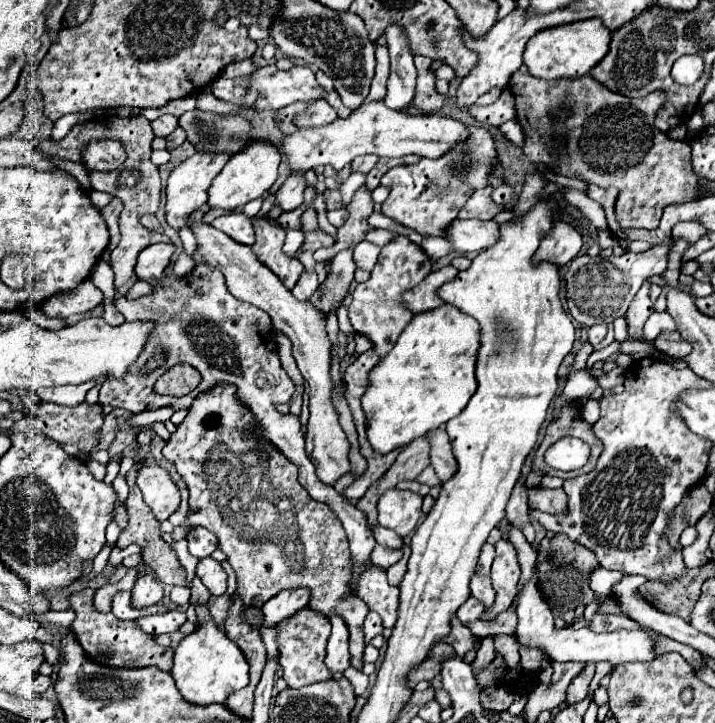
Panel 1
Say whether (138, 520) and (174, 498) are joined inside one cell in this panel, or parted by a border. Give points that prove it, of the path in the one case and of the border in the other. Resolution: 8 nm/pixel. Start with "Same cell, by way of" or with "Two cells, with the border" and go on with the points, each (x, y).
Two cells, with the border (145, 465), (140, 469), (137, 478), (137, 484), (141, 489), (143, 500), (147, 503), (147, 506), (149, 506), (154, 516), (160, 522)

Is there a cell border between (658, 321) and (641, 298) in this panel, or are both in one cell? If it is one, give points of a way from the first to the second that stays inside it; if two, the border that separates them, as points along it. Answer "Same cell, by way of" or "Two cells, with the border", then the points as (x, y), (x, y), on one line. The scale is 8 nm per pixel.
Two cells, with the border (647, 341), (644, 334), (644, 326), (647, 320), (649, 319), (649, 316), (651, 316), (651, 314), (654, 311)

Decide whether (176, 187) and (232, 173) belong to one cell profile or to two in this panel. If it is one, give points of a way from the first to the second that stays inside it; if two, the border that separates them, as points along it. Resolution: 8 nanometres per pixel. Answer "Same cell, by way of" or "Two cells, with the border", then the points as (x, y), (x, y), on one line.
Two cells, with the border (207, 203), (209, 186), (212, 186), (217, 174), (225, 167), (230, 157)

